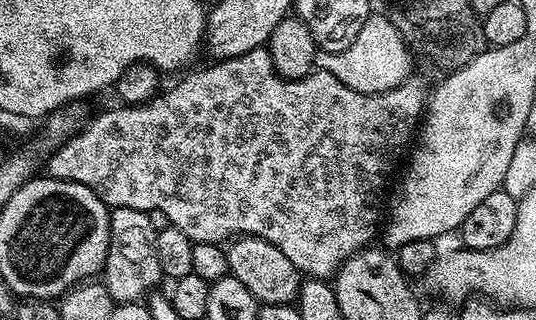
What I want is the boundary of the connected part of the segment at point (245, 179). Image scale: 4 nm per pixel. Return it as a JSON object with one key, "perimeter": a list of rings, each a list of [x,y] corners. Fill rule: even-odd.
{"perimeter":[[[265,46],[247,50],[247,54],[239,54],[235,58],[218,60],[210,65],[210,68],[201,68],[198,72],[190,71],[185,74],[190,76],[182,75],[182,80],[174,88],[169,88],[166,92],[158,91],[152,99],[143,104],[118,106],[119,108],[101,112],[98,116],[96,113],[72,139],[53,149],[53,155],[47,160],[48,175],[54,180],[74,180],[77,184],[87,186],[87,190],[94,192],[110,209],[130,208],[156,214],[158,217],[166,216],[169,219],[166,221],[172,227],[183,230],[183,234],[187,234],[187,238],[194,244],[224,245],[239,236],[263,238],[271,242],[271,246],[279,246],[279,250],[283,250],[283,254],[297,267],[297,271],[306,277],[336,277],[343,261],[366,247],[376,232],[378,235],[379,221],[383,216],[381,195],[385,192],[385,183],[388,182],[401,151],[410,147],[418,131],[419,121],[427,107],[427,88],[425,92],[423,85],[416,84],[416,79],[410,78],[386,92],[360,92],[339,82],[335,74],[320,70],[309,72],[298,80],[288,80],[277,73],[271,62],[269,49]]]}

